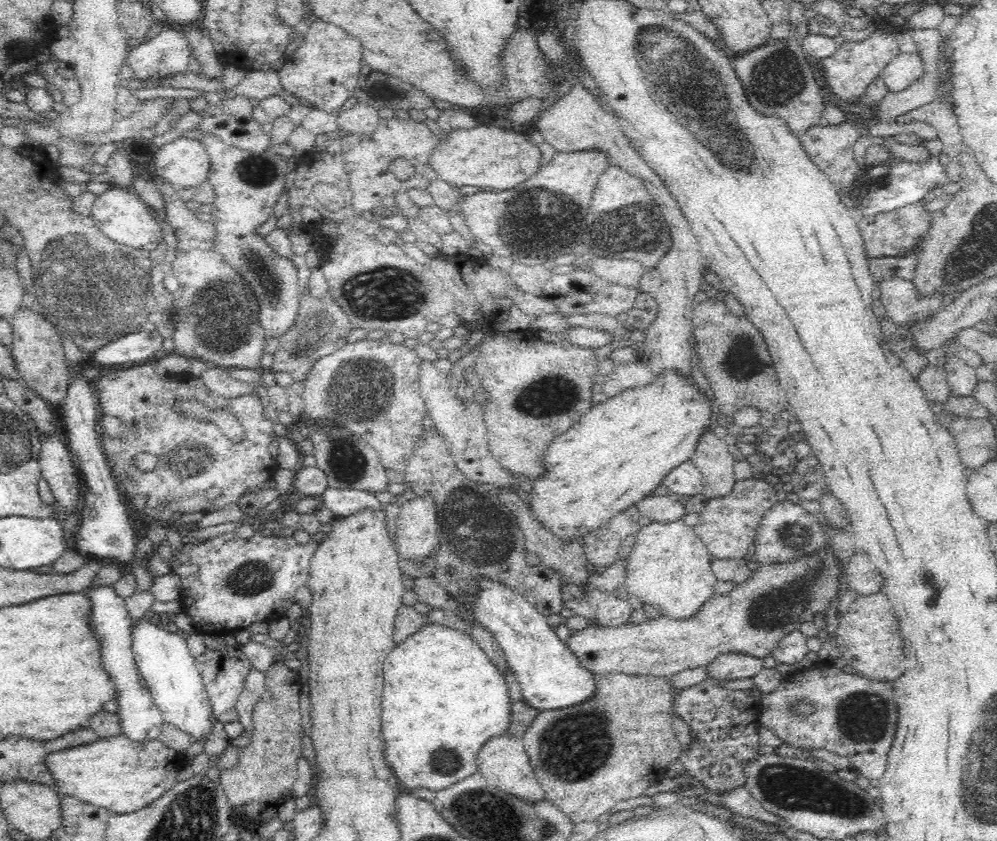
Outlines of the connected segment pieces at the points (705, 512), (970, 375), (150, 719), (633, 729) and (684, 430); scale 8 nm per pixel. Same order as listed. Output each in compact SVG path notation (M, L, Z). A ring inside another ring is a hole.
M749 478L746 480L737 480L734 488L724 496L707 499L706 504L698 514L698 521L694 530L698 533L700 540L706 545L711 560L718 559L738 559L745 561L750 555L755 544L755 532L766 511L778 502L776 490L773 485L764 481L764 478Z
M946 352L946 357L946 364L942 368L947 371L949 394L951 396L973 396L974 388L979 382L976 378L976 370L952 353Z
M113 586L89 587L86 593L91 602L90 630L98 638L98 642L100 642L100 648L102 648L102 666L108 670L108 674L110 674L110 678L116 684L116 690L119 692L117 694L117 715L121 724L121 732L134 742L159 740L161 728L165 722L163 721L162 711L158 710L158 707L155 706L150 691L146 691L144 685L140 686L140 674L132 650L132 619L130 619L130 615L128 614L125 600L118 597L118 593L114 591Z
M607 673L597 675L595 695L591 699L566 708L541 711L522 734L522 742L538 783L544 789L545 800L564 812L573 824L578 824L597 821L619 802L643 796L682 752L669 713L673 703L671 691L665 678Z
M665 371L660 375L655 375L655 380L650 384L646 384L646 386L630 388L630 390L626 390L626 392L622 392L622 394L612 396L601 403L594 404L573 427L569 427L570 430L568 430L568 432L554 438L552 443L550 443L544 455L545 475L540 475L532 479L532 490L529 492L526 507L532 511L539 524L547 528L552 534L559 536L562 540L580 539L582 534L586 534L586 532L590 532L590 530L604 528L613 516L625 511L629 506L636 505L637 502L640 502L645 496L650 495L654 488L661 484L664 477L673 468L676 468L679 464L687 460L691 460L691 456L696 452L696 446L698 446L698 442L700 442L702 434L704 434L703 432L710 426L710 415L710 401L699 391L696 383L689 384L686 375L684 375L684 373L678 373L678 371Z

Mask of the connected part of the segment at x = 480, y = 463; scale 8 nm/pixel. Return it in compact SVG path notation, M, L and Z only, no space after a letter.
M424 361L420 366L418 385L420 385L420 397L424 399L426 415L433 420L435 424L433 428L449 443L450 454L453 456L458 470L474 482L508 487L513 491L514 474L506 470L491 455L487 441L486 423L482 418L480 405L474 401L460 403L456 398L456 389L450 388L449 379L428 361Z

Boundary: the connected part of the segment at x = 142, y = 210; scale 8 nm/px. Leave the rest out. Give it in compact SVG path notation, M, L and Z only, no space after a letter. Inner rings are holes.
M111 186L97 196L91 208L91 216L95 226L105 238L136 250L154 250L158 248L160 242L166 239L160 227L158 214L148 208L148 205L131 189L125 190Z

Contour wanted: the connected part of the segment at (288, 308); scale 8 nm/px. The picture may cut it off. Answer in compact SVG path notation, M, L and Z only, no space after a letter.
M200 131L202 137L199 141L205 146L210 159L210 172L207 181L214 187L216 198L213 202L213 210L208 218L214 225L214 249L222 257L222 261L230 263L252 287L259 304L259 322L263 333L267 338L280 339L297 320L298 310L301 303L301 289L298 286L298 275L295 264L290 259L284 258L274 252L266 244L265 238L256 233L256 229L270 218L278 196L284 189L284 176L289 172L288 159L278 156L266 149L261 153L253 153L227 145L220 137L206 131Z

